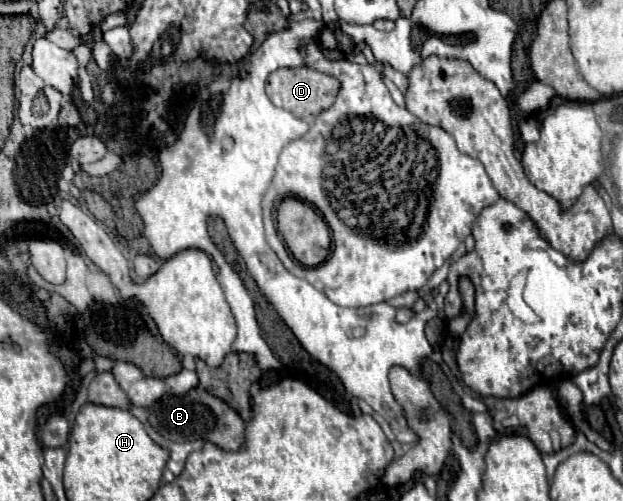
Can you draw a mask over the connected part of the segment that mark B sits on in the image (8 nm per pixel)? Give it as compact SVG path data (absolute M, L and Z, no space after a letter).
M201 386L189 390L183 396L175 396L175 394L163 396L161 400L153 402L147 408L147 412L149 412L147 422L163 438L173 440L173 442L191 442L195 438L201 438L201 440L217 444L223 450L239 450L243 446L243 440L245 440L245 436L243 436L245 422L241 420L241 416L231 406L227 406L223 400L209 394Z

